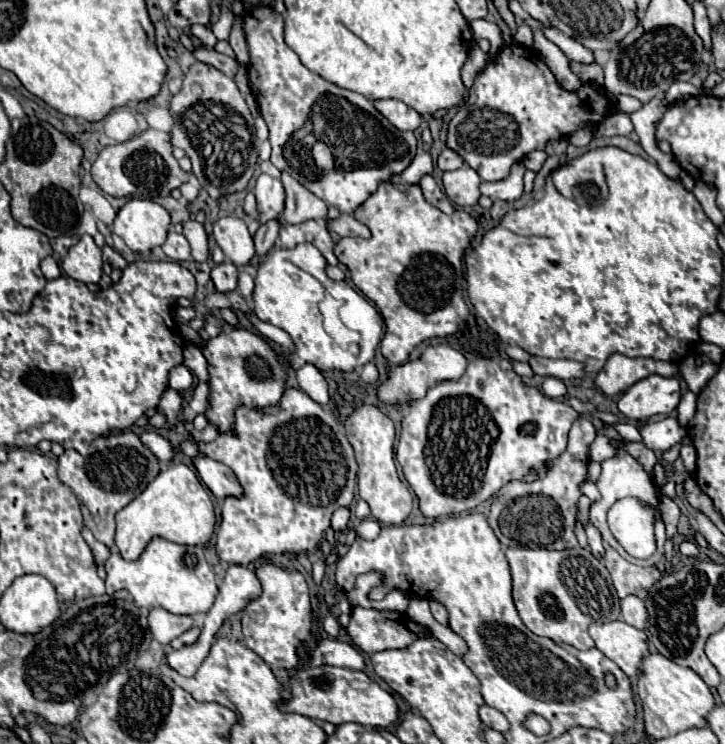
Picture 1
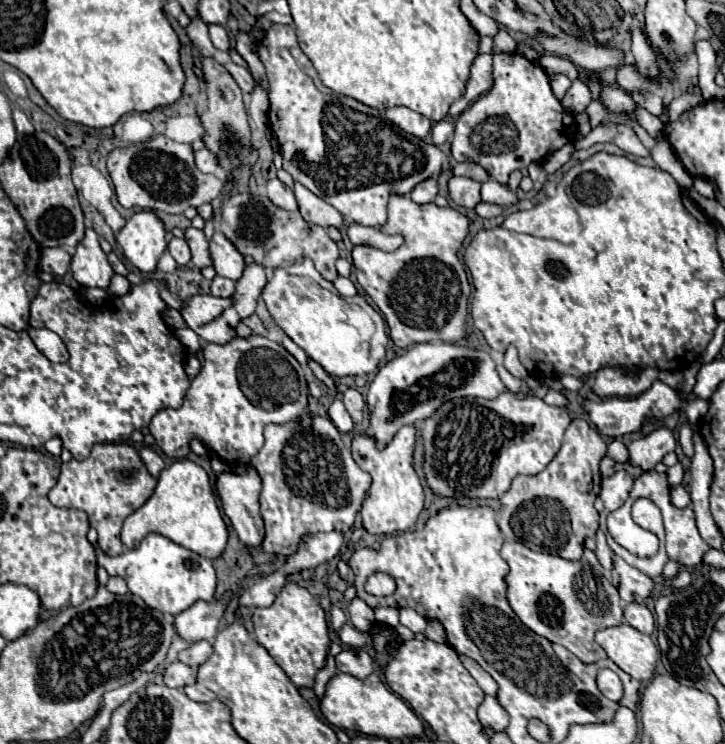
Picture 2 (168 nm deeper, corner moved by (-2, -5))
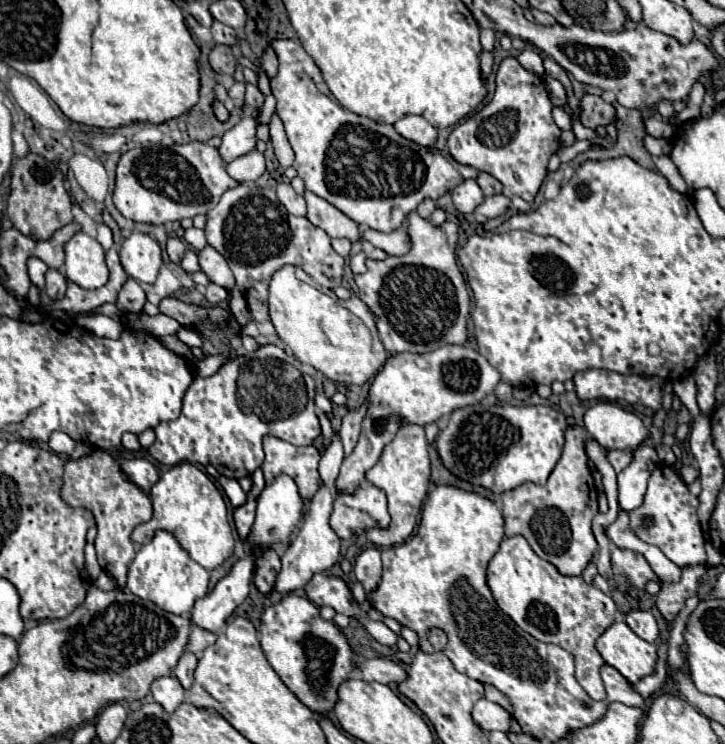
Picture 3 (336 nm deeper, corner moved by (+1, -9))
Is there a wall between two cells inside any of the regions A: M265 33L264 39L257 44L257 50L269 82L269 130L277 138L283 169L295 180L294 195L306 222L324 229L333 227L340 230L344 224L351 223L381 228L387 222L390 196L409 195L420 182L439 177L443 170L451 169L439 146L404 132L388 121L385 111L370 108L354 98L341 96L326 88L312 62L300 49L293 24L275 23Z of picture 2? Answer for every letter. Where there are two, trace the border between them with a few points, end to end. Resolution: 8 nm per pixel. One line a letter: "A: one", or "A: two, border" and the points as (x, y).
A: two, border (295, 182), (298, 181), (305, 185), (327, 201), (346, 223)

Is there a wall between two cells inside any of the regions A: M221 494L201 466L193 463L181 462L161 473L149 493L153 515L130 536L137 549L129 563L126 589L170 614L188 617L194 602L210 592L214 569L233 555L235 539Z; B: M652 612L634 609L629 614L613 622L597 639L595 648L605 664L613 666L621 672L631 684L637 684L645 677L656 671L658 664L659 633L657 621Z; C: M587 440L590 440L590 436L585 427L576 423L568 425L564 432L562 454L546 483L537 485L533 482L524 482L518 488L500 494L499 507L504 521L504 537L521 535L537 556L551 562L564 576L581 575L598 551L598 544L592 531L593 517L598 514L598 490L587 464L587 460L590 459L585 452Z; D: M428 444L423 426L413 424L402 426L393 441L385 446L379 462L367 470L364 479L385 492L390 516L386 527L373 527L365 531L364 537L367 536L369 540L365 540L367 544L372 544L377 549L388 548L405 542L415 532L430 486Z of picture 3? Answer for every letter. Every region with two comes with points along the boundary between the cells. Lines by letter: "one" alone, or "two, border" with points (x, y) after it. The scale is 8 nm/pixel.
A: two, border (137, 546), (148, 541), (158, 529), (164, 529), (176, 539), (193, 559), (211, 573)
B: two, border (621, 619), (640, 637), (657, 644)
C: one
D: one

